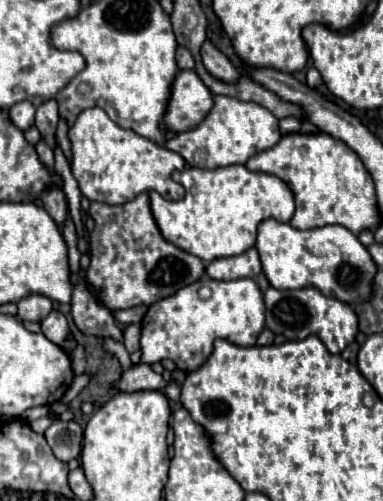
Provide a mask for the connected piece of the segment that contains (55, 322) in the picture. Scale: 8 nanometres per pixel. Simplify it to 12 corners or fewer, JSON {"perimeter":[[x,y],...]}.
{"perimeter":[[52,312],[40,322],[42,334],[54,344],[76,346],[66,342],[68,320],[62,312]]}

